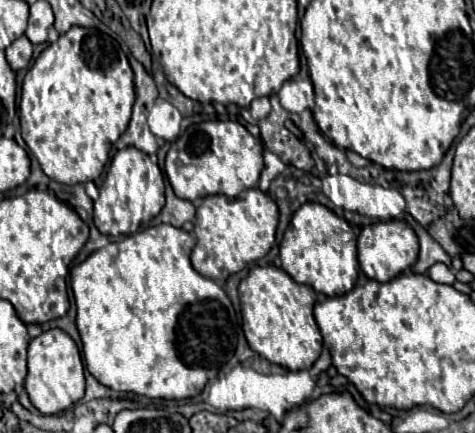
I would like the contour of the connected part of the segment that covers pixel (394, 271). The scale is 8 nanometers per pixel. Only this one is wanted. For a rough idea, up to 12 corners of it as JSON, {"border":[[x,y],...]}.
{"border":[[403,219],[365,225],[359,265],[381,283],[417,261],[419,239]]}

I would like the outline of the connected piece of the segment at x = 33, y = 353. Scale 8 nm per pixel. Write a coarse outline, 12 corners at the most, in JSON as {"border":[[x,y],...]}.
{"border":[[65,331],[31,339],[25,389],[43,415],[83,397],[81,353]]}

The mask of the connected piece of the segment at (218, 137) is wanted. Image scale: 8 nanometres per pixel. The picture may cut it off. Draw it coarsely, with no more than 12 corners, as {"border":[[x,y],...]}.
{"border":[[201,121],[165,157],[179,199],[257,187],[263,143]]}

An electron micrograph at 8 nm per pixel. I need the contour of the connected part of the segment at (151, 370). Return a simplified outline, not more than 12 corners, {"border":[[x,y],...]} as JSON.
{"border":[[161,223],[70,269],[85,368],[187,399],[235,309]]}

